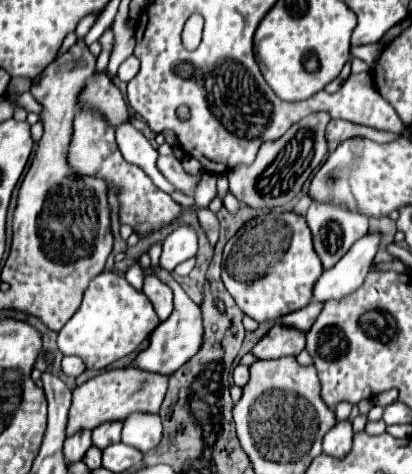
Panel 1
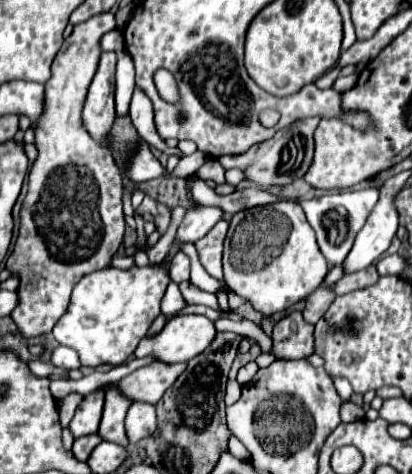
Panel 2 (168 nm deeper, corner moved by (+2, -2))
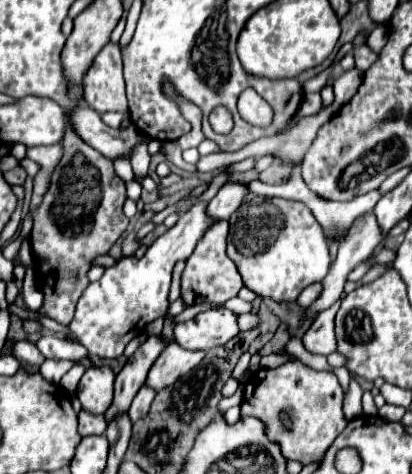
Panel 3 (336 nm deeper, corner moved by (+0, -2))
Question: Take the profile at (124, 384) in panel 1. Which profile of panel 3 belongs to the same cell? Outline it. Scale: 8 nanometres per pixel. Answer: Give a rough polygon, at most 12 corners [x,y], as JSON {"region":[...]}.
{"region":[[170,343],[148,373],[160,391],[194,369],[206,351]]}

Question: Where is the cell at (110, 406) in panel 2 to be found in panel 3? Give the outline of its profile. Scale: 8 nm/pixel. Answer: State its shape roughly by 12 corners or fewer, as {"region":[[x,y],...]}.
{"region":[[148,337],[116,375],[110,421],[126,411],[158,355],[174,341]]}

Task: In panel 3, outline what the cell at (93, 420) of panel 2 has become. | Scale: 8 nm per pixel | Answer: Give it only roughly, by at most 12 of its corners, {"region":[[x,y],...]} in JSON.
{"region":[[94,365],[78,385],[86,411],[106,413],[116,373]]}

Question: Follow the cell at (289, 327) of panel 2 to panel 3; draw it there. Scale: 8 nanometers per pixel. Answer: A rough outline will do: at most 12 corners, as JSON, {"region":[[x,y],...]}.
{"region":[[341,300],[322,311],[304,335],[310,353],[336,351],[334,320]]}

